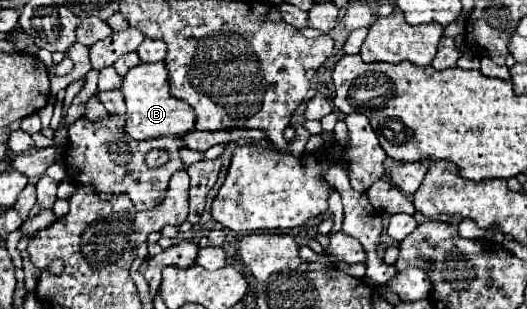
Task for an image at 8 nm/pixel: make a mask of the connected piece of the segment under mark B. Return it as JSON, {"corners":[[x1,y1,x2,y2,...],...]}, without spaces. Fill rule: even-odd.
{"corners":[[164,62,138,64,124,76,124,84,120,90,128,106,126,132,134,140,150,140,150,138,162,138,162,136,174,136,174,134,184,136,194,130,196,114,184,100,176,100,170,94,168,68]]}

